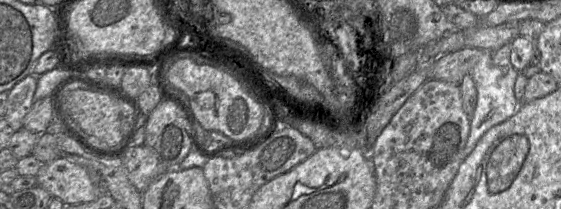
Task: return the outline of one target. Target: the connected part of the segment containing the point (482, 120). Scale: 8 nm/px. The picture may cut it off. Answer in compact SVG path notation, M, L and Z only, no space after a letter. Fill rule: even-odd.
M507 43L498 50L484 51L470 73L477 89L477 104L470 119L470 133L464 149L464 157L471 154L478 141L490 128L516 114L521 104L514 94L514 84L519 72L510 62L511 44Z

